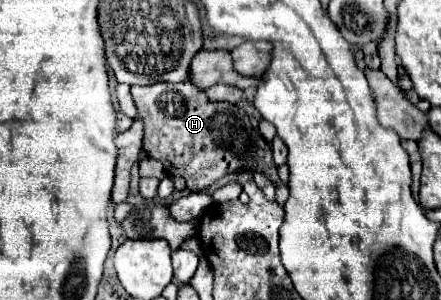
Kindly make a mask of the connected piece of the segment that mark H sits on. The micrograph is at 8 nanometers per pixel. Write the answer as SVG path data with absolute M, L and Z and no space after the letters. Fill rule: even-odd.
M154 83L132 87L132 97L138 115L146 119L146 155L160 161L168 175L182 175L188 191L200 193L226 175L256 171L276 185L275 199L284 206L289 188L278 179L272 149L250 125L244 109L232 103L212 103L206 99L204 91L194 89L190 83Z

